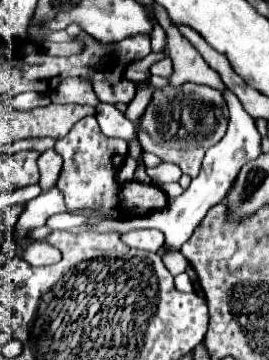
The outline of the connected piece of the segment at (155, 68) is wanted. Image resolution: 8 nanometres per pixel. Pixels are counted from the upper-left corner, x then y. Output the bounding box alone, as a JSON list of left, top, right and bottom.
[150,56,172,78]

